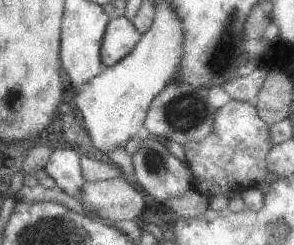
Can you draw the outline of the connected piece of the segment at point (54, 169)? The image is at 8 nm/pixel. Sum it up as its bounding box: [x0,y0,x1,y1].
[44,146,84,199]

